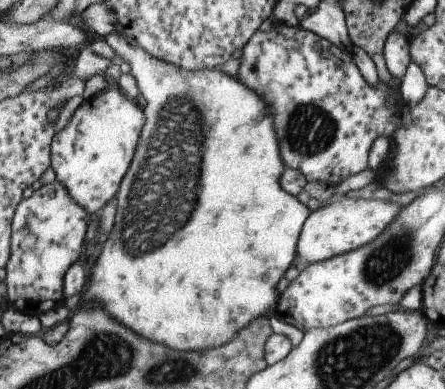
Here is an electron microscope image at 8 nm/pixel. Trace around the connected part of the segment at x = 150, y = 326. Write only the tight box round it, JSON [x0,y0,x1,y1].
[38,31,310,353]

